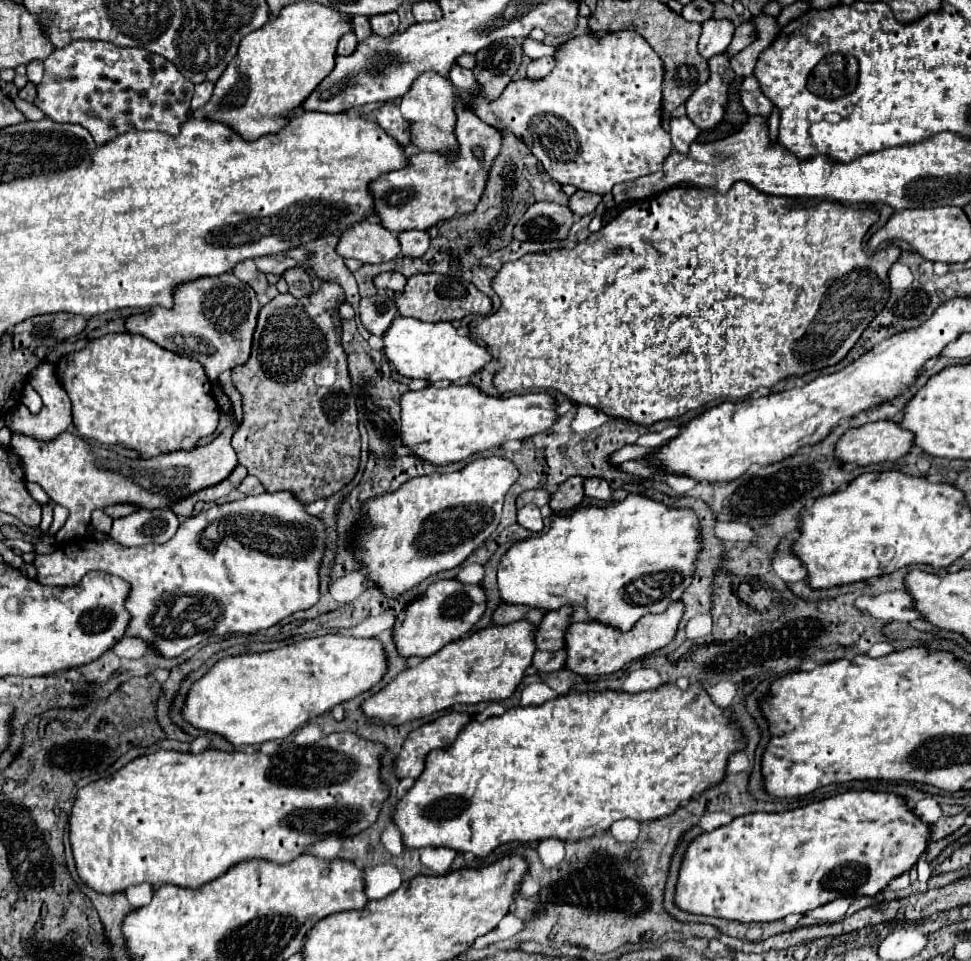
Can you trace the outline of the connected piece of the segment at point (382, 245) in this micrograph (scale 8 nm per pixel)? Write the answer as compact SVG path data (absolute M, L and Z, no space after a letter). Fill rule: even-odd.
M361 222L343 232L337 252L343 258L355 258L363 264L381 264L395 260L401 254L401 246L395 234L385 230L379 222Z

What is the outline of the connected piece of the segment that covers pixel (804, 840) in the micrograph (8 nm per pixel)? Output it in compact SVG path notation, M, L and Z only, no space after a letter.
M845 792L845 794L837 794L789 812L775 812L775 814L767 814L767 812L755 812L755 814L747 814L747 816L739 816L735 818L731 824L719 826L713 832L703 832L701 836L697 836L689 850L685 852L683 858L683 866L679 872L679 882L677 882L677 906L685 912L691 914L707 914L707 916L719 916L719 918L727 918L727 920L739 920L739 922L773 922L773 920L783 920L789 914L807 914L809 910L823 906L831 900L837 900L841 896L877 896L893 878L901 876L903 872L911 870L919 858L925 854L927 844L931 840L931 824L923 822L913 808L907 804L905 796L899 796L895 792Z

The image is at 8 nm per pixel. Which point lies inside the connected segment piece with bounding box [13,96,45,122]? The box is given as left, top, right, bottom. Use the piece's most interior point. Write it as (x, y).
(30, 111)

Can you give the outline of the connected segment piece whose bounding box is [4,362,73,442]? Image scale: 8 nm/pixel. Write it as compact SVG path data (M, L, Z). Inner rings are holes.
M43 362L37 370L33 370L29 382L31 386L39 392L39 396L43 398L43 408L39 414L31 414L26 406L20 404L13 411L4 415L5 426L13 432L13 434L25 434L25 436L33 436L39 438L41 442L51 442L53 438L57 438L59 434L67 432L71 428L71 402L65 390L61 390L61 384L55 382L55 372L53 372L53 364Z

